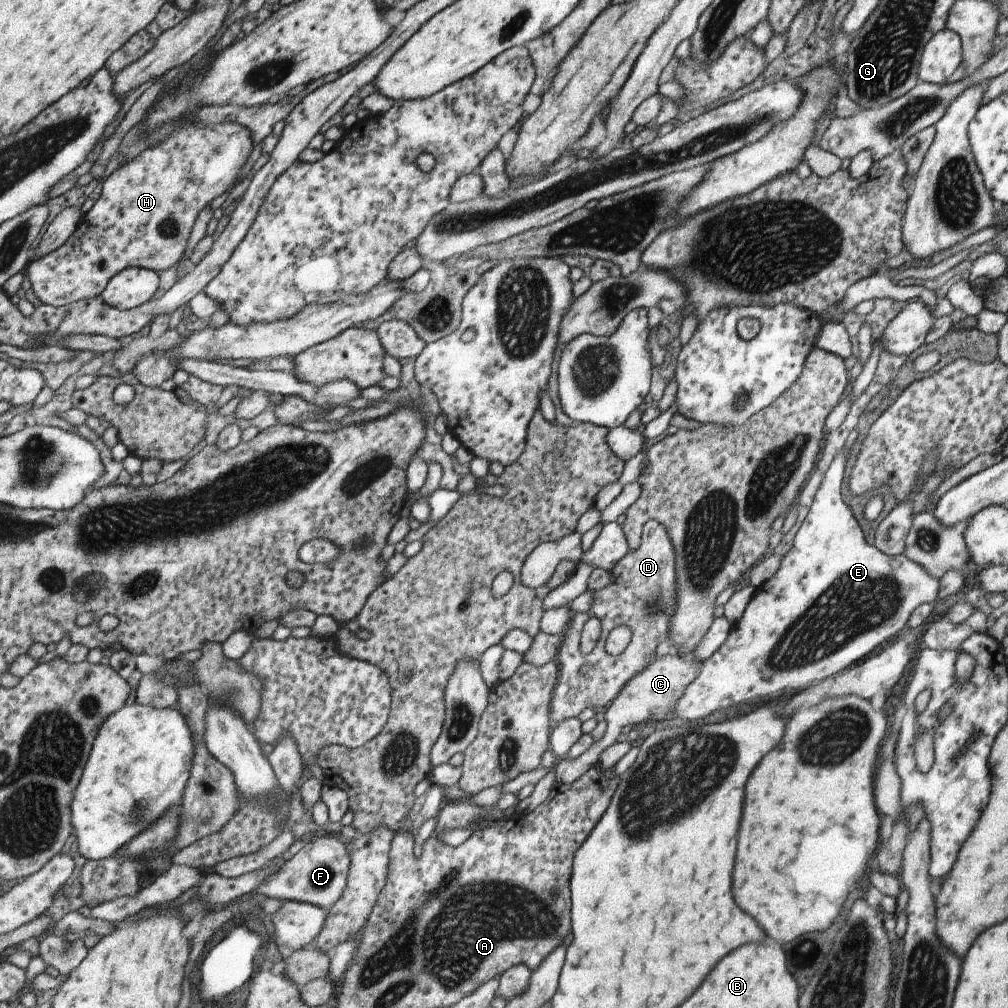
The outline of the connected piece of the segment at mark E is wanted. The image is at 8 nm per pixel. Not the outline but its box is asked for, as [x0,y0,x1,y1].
[671,447,939,720]

